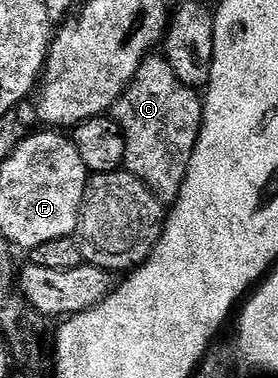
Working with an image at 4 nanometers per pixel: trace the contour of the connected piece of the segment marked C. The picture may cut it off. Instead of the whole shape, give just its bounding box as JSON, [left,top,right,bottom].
[112,57,204,204]

